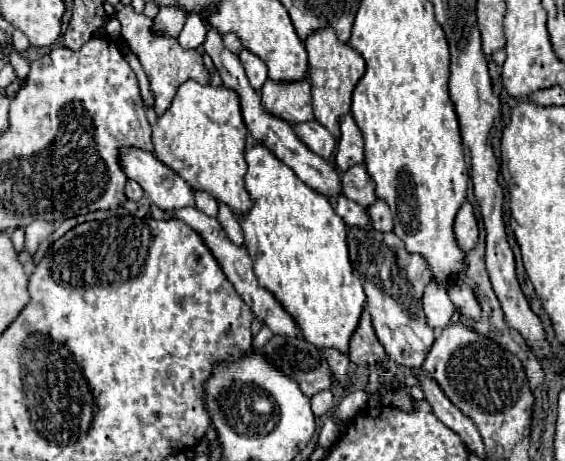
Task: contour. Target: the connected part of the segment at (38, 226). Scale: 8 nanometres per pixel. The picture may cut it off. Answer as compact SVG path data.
M32 221L26 227L26 251L30 255L36 253L40 241L44 241L48 235L52 235L54 231L54 223L52 221Z

